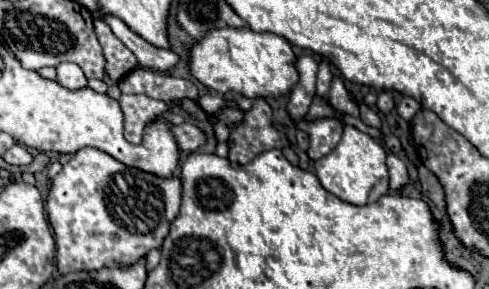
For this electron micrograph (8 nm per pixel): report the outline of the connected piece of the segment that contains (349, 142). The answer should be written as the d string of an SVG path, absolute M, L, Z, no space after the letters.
M344 127L338 147L330 155L316 161L314 169L322 187L350 205L368 205L388 193L388 165L384 147L354 127Z

